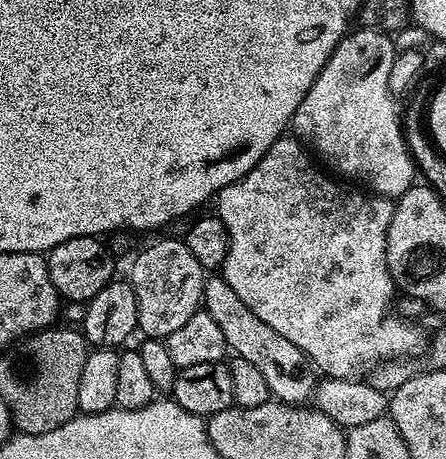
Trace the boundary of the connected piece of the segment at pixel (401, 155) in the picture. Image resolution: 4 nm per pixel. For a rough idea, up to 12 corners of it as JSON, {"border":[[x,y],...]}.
{"border":[[343,36],[293,131],[332,172],[398,197],[416,182],[389,89],[397,48]]}

